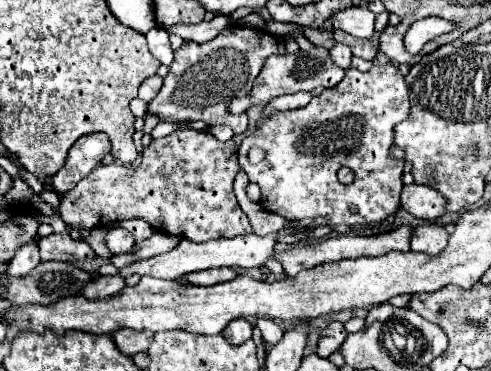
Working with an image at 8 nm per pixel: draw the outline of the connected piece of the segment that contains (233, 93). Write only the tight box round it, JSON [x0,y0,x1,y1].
[148,24,284,134]

